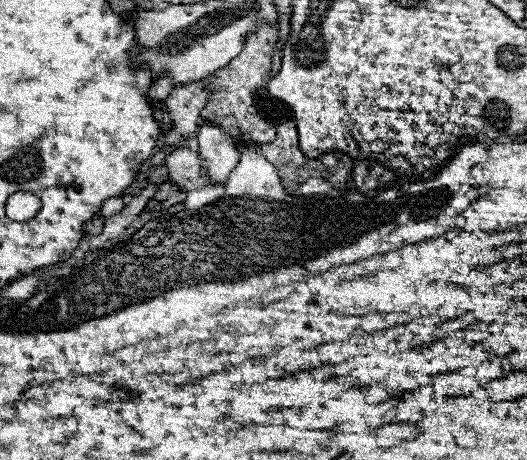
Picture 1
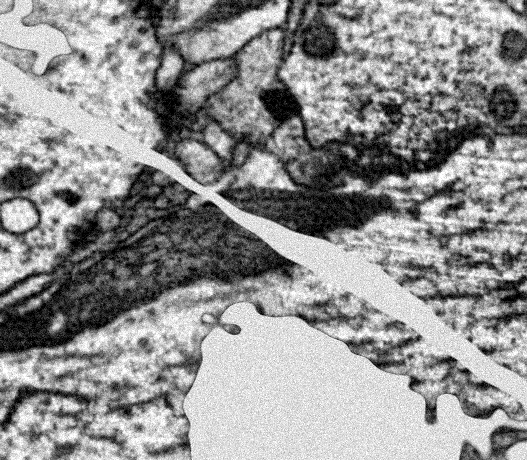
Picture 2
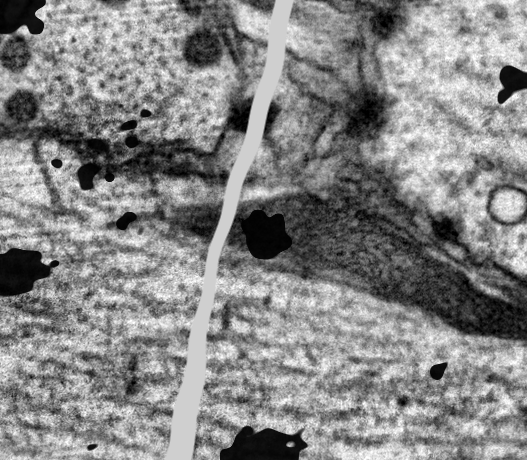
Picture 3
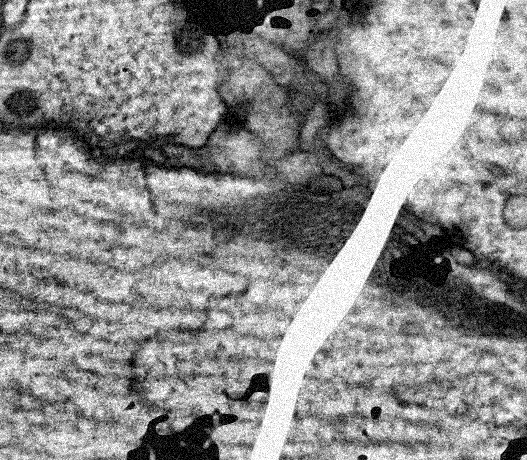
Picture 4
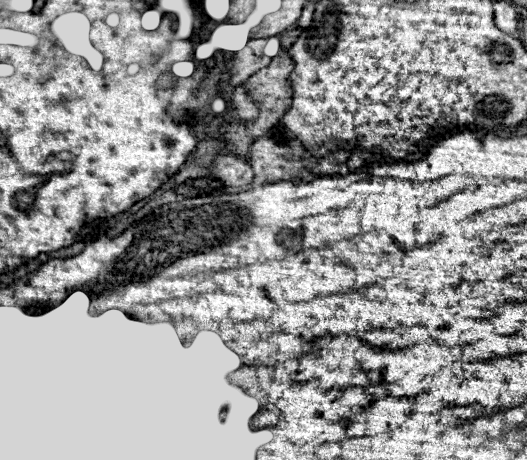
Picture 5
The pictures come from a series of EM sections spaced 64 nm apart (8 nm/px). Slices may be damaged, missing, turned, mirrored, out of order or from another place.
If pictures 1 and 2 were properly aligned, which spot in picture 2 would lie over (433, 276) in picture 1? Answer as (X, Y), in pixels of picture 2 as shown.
(439, 267)

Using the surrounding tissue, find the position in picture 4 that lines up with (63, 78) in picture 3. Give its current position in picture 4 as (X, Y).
(62, 75)

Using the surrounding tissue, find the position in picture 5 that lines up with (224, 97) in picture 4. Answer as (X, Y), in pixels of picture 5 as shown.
(285, 105)

